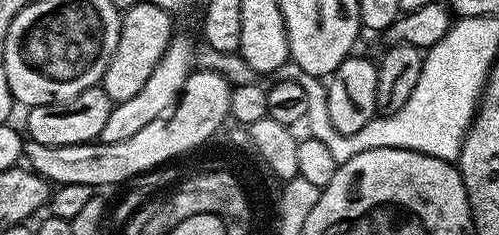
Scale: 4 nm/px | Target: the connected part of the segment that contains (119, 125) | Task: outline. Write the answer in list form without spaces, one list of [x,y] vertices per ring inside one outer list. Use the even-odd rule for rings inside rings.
[[[181,32],[174,33],[167,52],[163,54],[163,60],[159,60],[159,64],[155,64],[155,72],[147,76],[147,84],[143,84],[143,88],[139,88],[139,92],[135,92],[131,100],[114,105],[111,116],[107,116],[107,124],[103,128],[100,141],[115,144],[119,140],[128,140],[130,136],[135,136],[135,132],[147,128],[147,124],[151,124],[155,116],[159,116],[176,102],[183,88],[183,80],[187,80],[187,76],[192,74],[194,69],[195,45],[193,46],[187,35]]]

